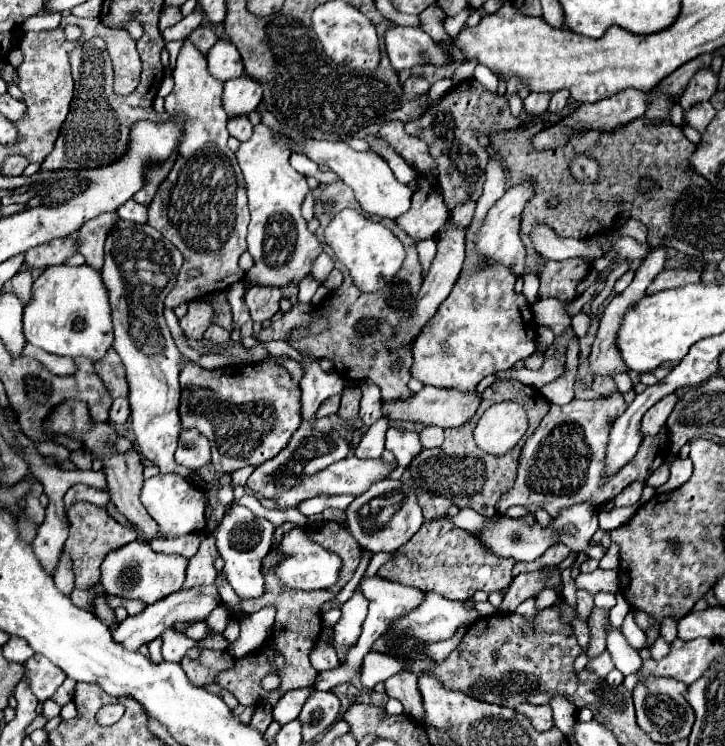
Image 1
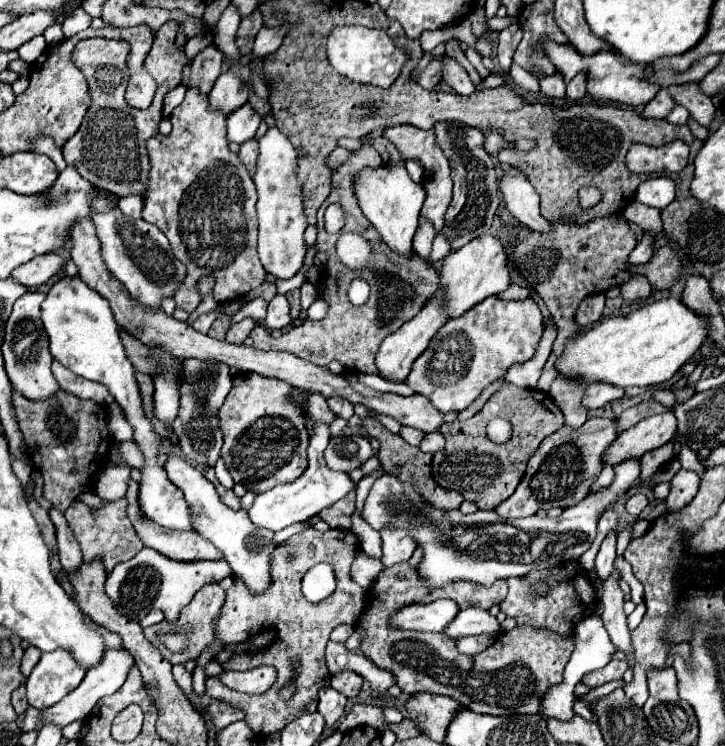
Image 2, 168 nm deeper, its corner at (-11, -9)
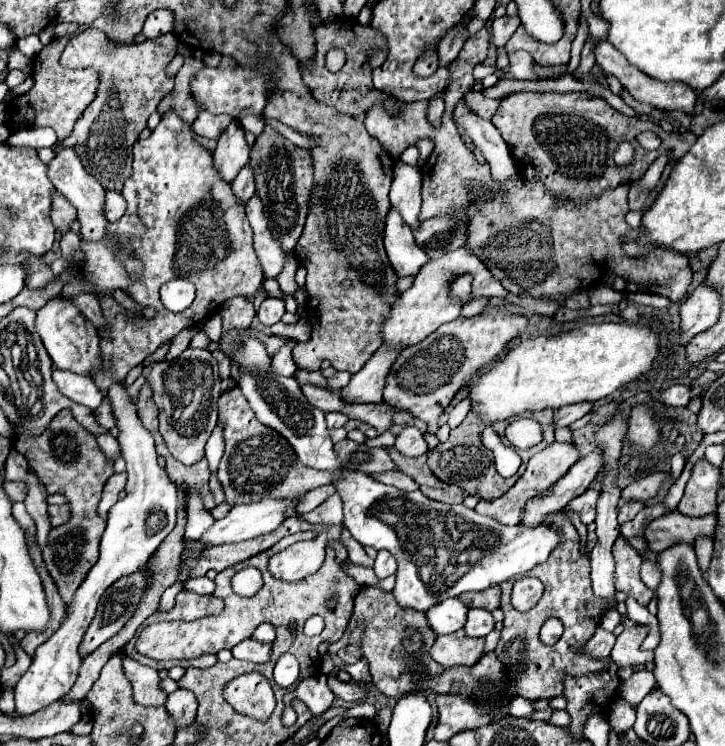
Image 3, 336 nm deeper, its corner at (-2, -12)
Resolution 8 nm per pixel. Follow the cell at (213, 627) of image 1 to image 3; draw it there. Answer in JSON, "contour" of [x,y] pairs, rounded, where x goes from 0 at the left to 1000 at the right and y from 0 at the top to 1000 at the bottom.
{"contour":[[[243,925],[229,938],[229,952],[232,952],[232,960],[240,968],[243,979],[257,976],[268,968],[270,949],[273,949],[270,936],[259,925]]]}

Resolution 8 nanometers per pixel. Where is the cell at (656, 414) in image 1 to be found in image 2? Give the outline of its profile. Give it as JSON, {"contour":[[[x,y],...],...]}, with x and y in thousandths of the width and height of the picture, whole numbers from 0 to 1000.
{"contour":[[[926,548],[909,556],[892,559],[884,567],[873,570],[870,575],[859,578],[846,591],[846,597],[837,602],[832,613],[832,621],[848,623],[862,613],[884,613],[887,607],[917,597],[931,580],[934,580],[934,564]]]}

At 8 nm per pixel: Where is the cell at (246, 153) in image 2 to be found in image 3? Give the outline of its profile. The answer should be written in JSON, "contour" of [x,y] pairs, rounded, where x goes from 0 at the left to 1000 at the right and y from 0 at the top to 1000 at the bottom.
{"contour":[[[339,223],[339,225],[334,225],[331,228],[331,233],[326,236],[326,241],[320,244],[320,257],[323,257],[323,263],[334,271],[334,273],[339,273],[348,263],[350,263],[350,236],[348,236],[348,228],[345,228],[345,223]]]}

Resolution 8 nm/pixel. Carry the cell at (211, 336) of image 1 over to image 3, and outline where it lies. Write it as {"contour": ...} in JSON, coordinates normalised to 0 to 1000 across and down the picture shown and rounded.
{"contour":[[[326,397],[320,402],[314,402],[312,408],[306,408],[306,413],[301,416],[301,421],[309,429],[309,442],[320,442],[320,440],[342,440],[348,426],[353,424],[350,408],[334,397]]]}

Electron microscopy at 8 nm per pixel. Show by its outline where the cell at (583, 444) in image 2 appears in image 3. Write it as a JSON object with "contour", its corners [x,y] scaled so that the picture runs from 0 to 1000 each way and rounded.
{"contour":[[[772,592],[759,595],[756,601],[750,601],[748,606],[737,609],[737,611],[731,614],[726,633],[714,641],[714,646],[712,646],[698,662],[692,662],[690,668],[676,670],[676,673],[662,670],[659,678],[657,678],[657,686],[659,686],[659,689],[668,689],[668,692],[676,692],[676,694],[681,694],[684,700],[698,702],[698,705],[714,702],[714,700],[717,700],[717,689],[720,689],[726,673],[728,673],[731,668],[737,668],[737,665],[748,665],[764,646],[770,646],[770,643],[783,633],[783,627],[786,627],[797,614],[800,614],[800,611],[797,611],[797,603],[794,603],[792,595],[772,595]]]}

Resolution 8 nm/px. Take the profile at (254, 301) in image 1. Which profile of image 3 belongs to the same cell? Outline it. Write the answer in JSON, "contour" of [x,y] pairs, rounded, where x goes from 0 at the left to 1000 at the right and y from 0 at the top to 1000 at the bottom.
{"contour":[[[367,399],[353,418],[356,429],[364,437],[375,437],[375,434],[386,432],[389,421],[392,421],[392,402],[389,399]]]}

